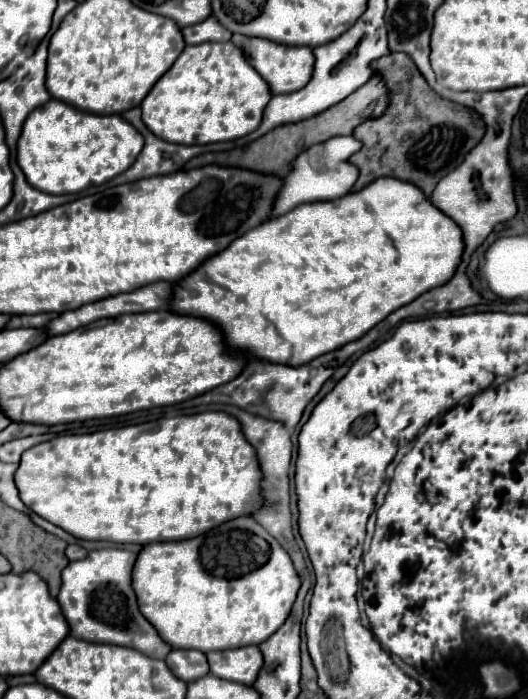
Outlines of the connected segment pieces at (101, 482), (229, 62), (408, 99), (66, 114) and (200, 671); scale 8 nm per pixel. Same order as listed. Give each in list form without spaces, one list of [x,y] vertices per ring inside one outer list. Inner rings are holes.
[[[224,411],[163,417],[88,435],[58,435],[24,451],[14,477],[22,503],[70,535],[138,545],[190,539],[230,517],[252,515],[262,507],[260,479],[254,447],[246,441],[238,419]]]
[[[228,43],[190,45],[152,87],[142,101],[144,125],[162,141],[178,145],[208,145],[234,141],[252,133],[260,121],[272,93],[242,57],[242,51]]]
[[[390,53],[378,61],[374,61],[372,71],[382,77],[390,91],[390,103],[384,115],[376,119],[368,119],[354,129],[354,137],[362,143],[362,149],[350,157],[350,163],[358,165],[360,179],[352,191],[360,191],[372,181],[380,177],[396,177],[408,181],[424,191],[430,199],[436,183],[452,173],[464,157],[482,141],[486,133],[486,125],[482,117],[468,107],[446,101],[436,95],[418,75],[414,63],[404,53]],[[412,111],[420,113],[418,121],[412,117]],[[400,123],[402,133],[400,133]]]
[[[50,99],[46,105],[34,109],[22,127],[22,135],[18,139],[18,165],[26,175],[26,181],[50,195],[64,195],[64,193],[80,193],[92,185],[102,185],[116,175],[124,173],[138,157],[144,147],[142,135],[120,115],[92,115],[78,111],[62,101]]]
[[[172,649],[164,659],[168,669],[182,681],[190,683],[208,675],[208,661],[202,651],[194,649]]]

